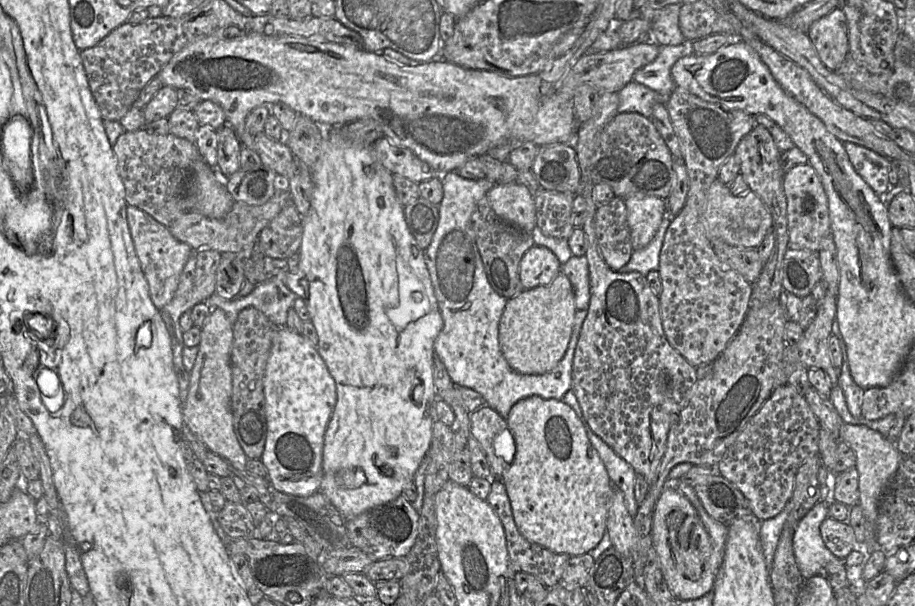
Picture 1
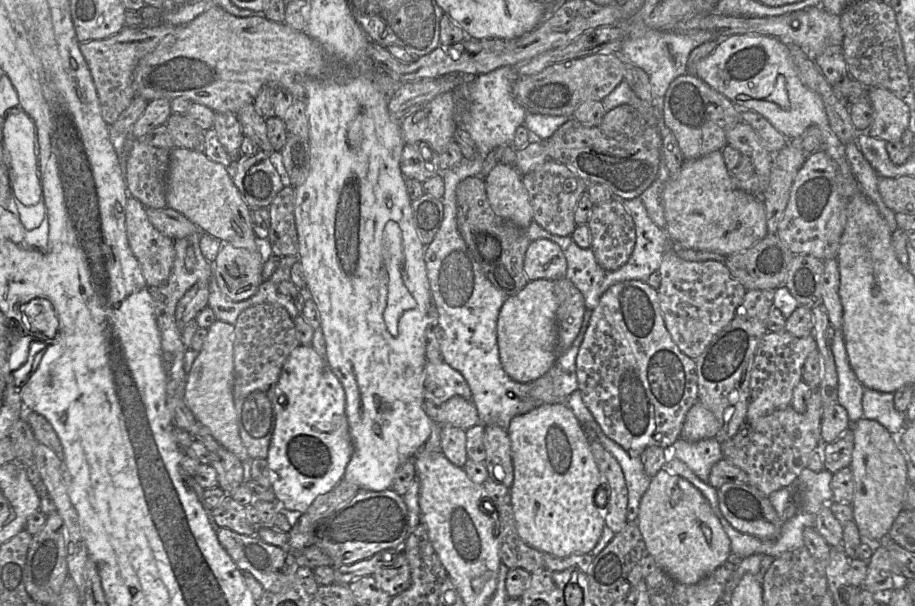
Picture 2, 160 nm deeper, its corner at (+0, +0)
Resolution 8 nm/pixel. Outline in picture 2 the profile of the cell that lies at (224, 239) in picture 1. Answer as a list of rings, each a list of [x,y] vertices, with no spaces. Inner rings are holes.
[[[145,207],[145,209],[151,224],[172,240],[184,238],[194,233],[204,233],[189,219],[172,208]]]

